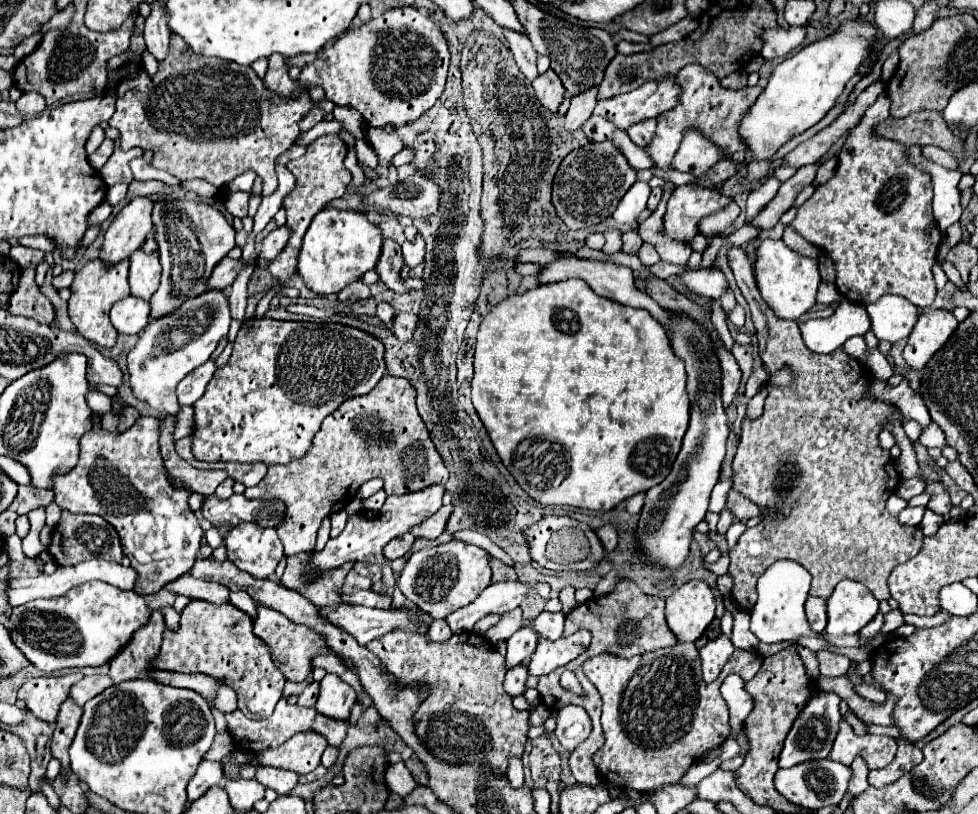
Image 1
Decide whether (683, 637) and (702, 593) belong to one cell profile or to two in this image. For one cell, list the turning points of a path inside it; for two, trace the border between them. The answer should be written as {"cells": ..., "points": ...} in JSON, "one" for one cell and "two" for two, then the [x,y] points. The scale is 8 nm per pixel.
{"cells":"one","points":[[684,634]]}

